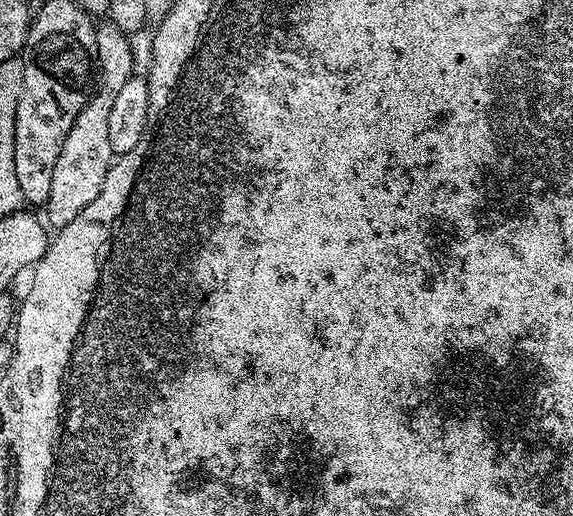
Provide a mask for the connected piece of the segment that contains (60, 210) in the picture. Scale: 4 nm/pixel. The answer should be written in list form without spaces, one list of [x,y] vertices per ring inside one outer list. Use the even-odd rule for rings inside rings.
[[[109,19],[103,21],[103,25],[101,22],[96,28],[98,48],[96,88],[89,94],[86,106],[82,108],[80,115],[76,115],[76,123],[72,123],[72,131],[68,131],[68,139],[64,139],[64,147],[60,147],[60,159],[56,159],[56,167],[52,167],[52,191],[48,191],[44,212],[49,228],[54,231],[72,223],[72,219],[76,219],[76,215],[80,215],[80,211],[84,211],[88,203],[92,203],[92,199],[100,195],[100,187],[104,187],[104,183],[110,179],[110,166],[116,154],[112,151],[112,143],[108,143],[108,115],[112,115],[112,103],[116,103],[116,95],[120,95],[124,83],[128,83],[128,79],[136,73],[131,38],[124,31],[120,31],[120,27],[114,25],[113,21]]]

